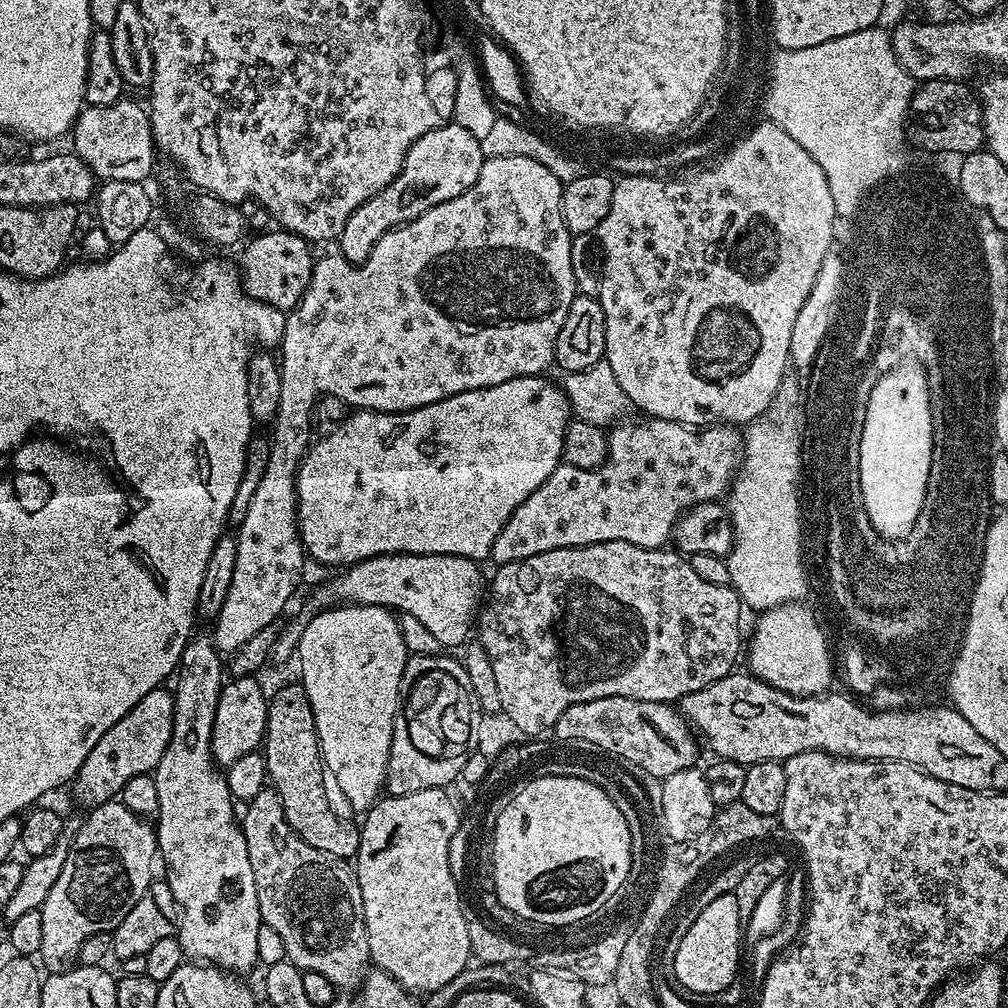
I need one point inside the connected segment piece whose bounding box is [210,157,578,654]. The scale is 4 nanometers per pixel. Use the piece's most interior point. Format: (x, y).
(472, 293)

